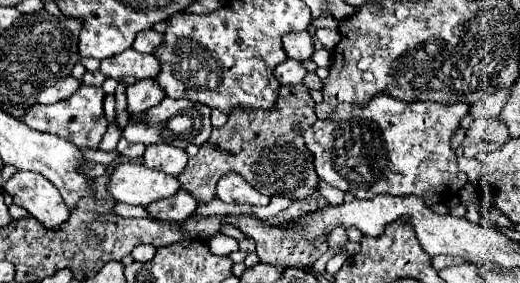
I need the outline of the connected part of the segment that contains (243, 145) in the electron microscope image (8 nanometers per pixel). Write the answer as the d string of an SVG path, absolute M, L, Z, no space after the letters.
M303 84L281 86L279 100L273 110L233 110L223 128L215 128L211 138L199 148L195 158L189 158L179 176L181 188L191 192L199 202L215 198L215 186L223 174L237 172L261 194L285 196L301 200L311 196L319 186L311 152L303 142L303 130L317 122L315 102L309 88Z

